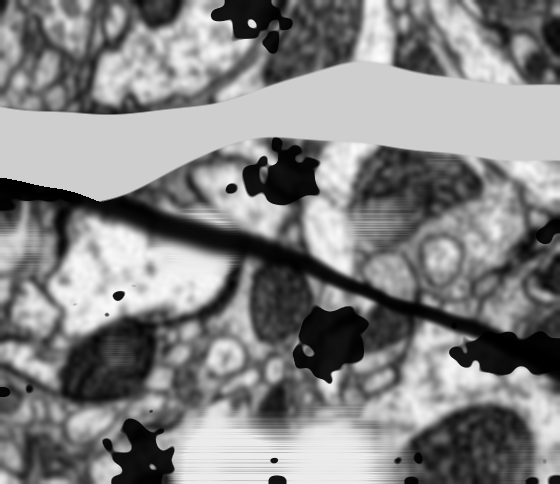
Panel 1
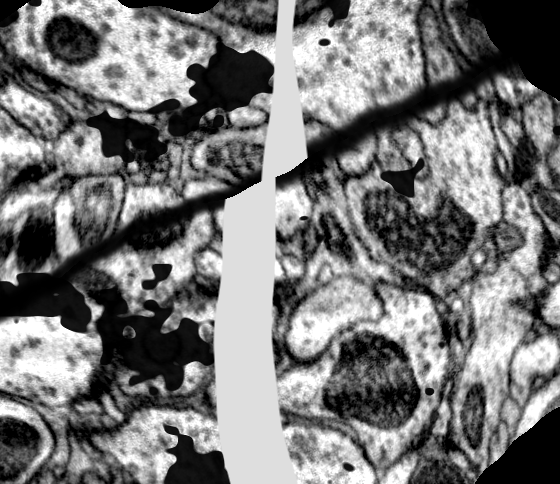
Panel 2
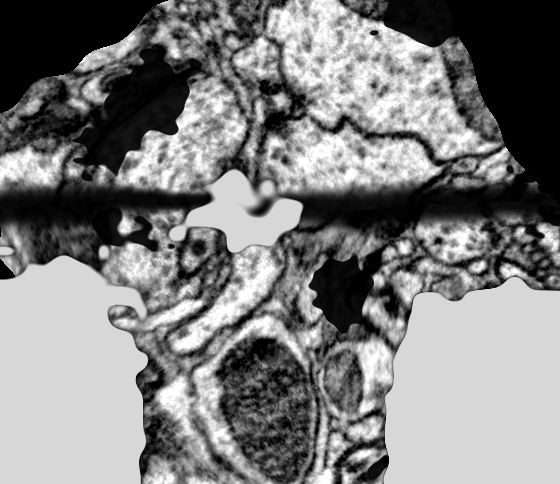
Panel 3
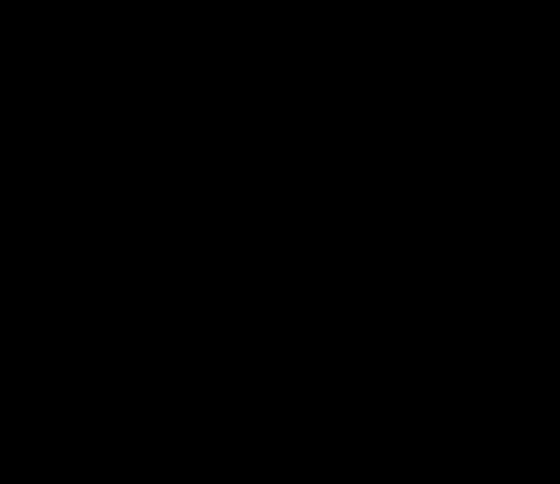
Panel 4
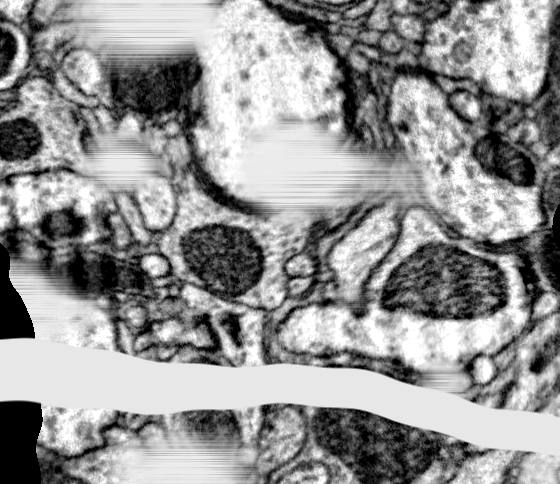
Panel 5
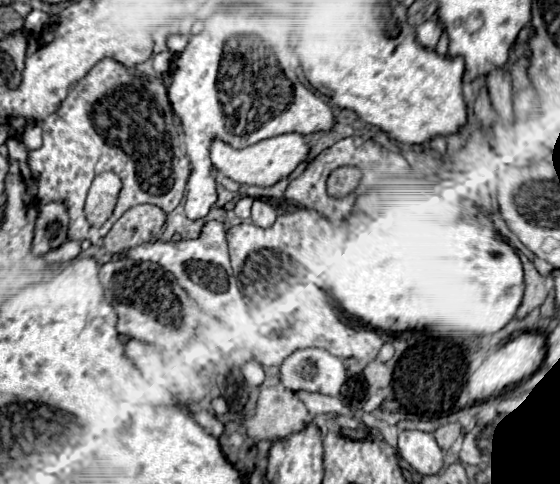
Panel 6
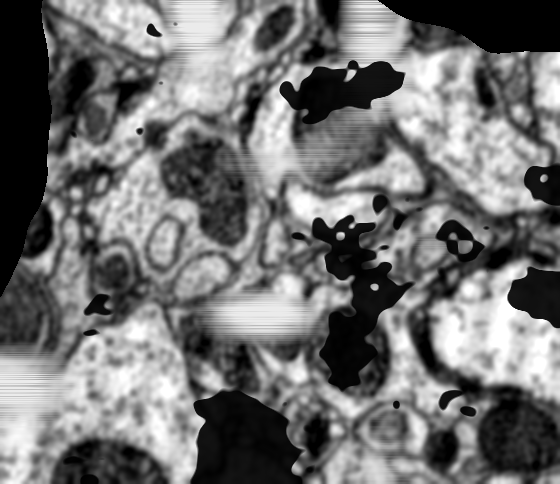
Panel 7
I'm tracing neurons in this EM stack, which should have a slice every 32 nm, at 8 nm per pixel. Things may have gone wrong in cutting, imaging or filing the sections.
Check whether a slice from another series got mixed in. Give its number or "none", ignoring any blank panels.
3

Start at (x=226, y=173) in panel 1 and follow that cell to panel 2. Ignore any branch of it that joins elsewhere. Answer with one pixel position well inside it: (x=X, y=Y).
(x=344, y=302)

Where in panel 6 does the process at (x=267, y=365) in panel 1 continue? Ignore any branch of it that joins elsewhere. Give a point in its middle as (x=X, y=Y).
(x=252, y=373)

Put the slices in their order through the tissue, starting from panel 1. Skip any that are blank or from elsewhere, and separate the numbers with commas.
1, 5, 6, 7, 2

